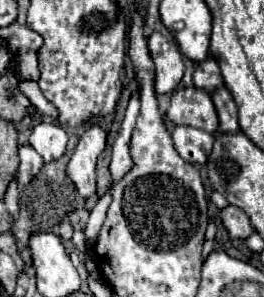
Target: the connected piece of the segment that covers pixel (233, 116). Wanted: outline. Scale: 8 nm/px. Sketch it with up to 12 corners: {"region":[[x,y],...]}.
{"region":[[225,87],[211,91],[223,133],[239,131],[237,107]]}

